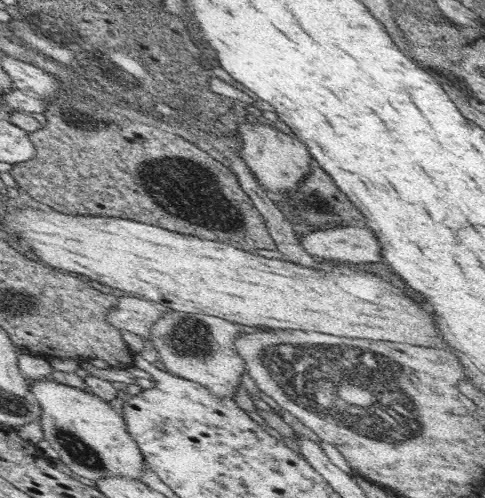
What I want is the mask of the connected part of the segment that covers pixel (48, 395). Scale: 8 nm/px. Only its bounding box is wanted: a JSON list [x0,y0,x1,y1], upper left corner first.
[29,378,144,482]

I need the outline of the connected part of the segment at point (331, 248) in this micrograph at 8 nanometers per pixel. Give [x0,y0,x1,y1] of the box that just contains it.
[301,226,380,264]

